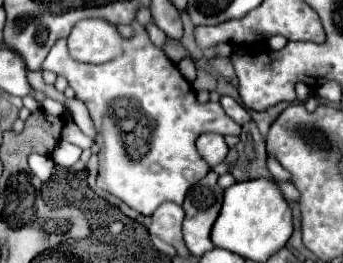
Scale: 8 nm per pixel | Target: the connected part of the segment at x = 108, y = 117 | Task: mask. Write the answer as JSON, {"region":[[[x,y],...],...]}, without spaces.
{"region":[[[133,20],[131,22],[133,36],[125,40],[121,58],[115,58],[107,64],[81,64],[69,58],[65,40],[59,40],[49,52],[49,56],[43,62],[43,70],[53,70],[55,74],[63,74],[69,82],[69,86],[75,90],[75,96],[85,102],[89,108],[91,120],[95,124],[95,130],[99,134],[99,176],[97,186],[119,200],[123,200],[127,206],[137,210],[143,216],[151,216],[155,208],[163,202],[175,202],[183,204],[183,198],[187,190],[197,184],[207,172],[207,164],[203,164],[201,156],[195,154],[195,140],[205,132],[217,132],[217,134],[241,134],[241,126],[233,122],[221,108],[219,102],[197,102],[195,90],[191,84],[179,74],[177,66],[163,54],[161,48],[157,48],[145,28]]]}

